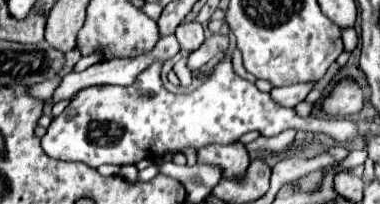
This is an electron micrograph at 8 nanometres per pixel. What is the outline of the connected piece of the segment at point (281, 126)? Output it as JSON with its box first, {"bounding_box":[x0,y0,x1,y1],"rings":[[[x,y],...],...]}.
{"bounding_box":[42,55,358,169],"rings":[[[224,55],[214,65],[204,85],[188,95],[168,93],[162,87],[160,69],[162,61],[152,63],[142,71],[142,83],[134,81],[130,87],[102,85],[78,91],[72,103],[52,121],[48,133],[42,137],[46,153],[54,159],[80,161],[98,169],[106,163],[134,165],[150,155],[158,159],[188,145],[196,149],[212,143],[228,145],[250,131],[274,137],[292,127],[298,131],[322,131],[336,141],[352,141],[358,137],[356,123],[348,119],[300,117],[294,107],[276,103],[268,93],[262,93],[254,83],[234,73],[230,55]]]}

